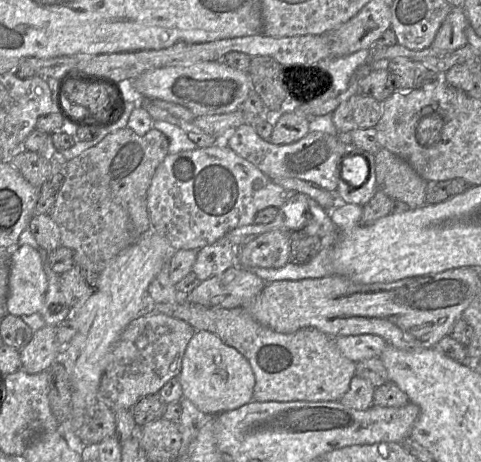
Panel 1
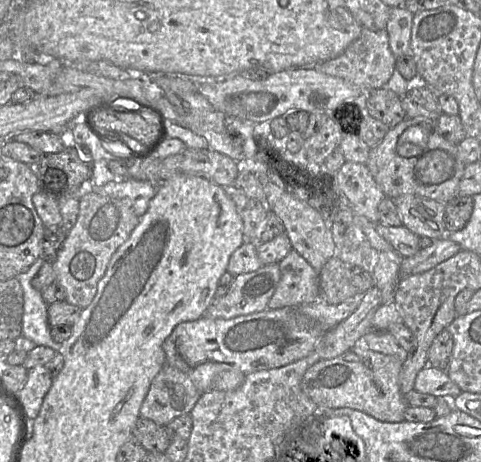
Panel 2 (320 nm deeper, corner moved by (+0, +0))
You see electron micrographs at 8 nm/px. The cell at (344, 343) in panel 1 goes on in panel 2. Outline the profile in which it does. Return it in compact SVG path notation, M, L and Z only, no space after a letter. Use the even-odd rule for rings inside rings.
M425 366L416 376L414 389L435 397L453 400L462 390L450 379L447 372L433 366Z

